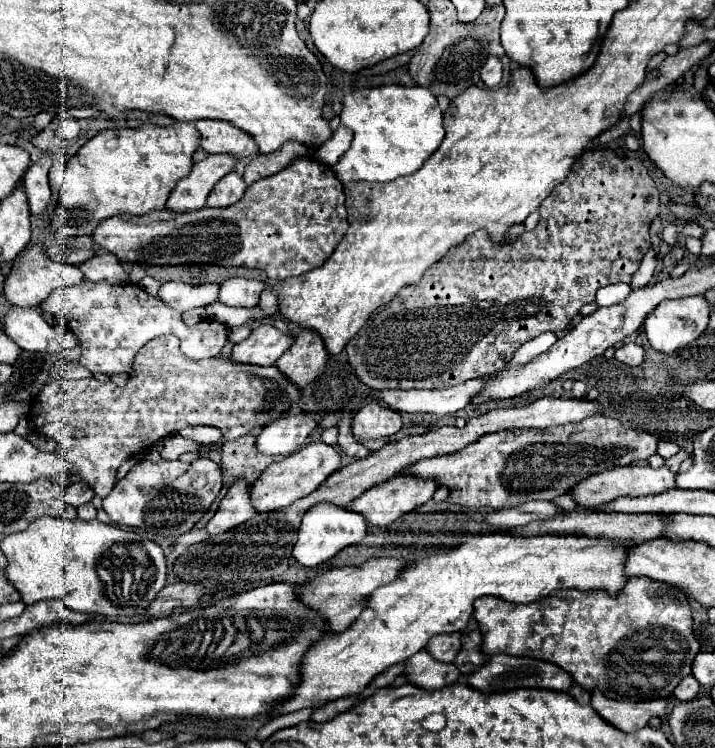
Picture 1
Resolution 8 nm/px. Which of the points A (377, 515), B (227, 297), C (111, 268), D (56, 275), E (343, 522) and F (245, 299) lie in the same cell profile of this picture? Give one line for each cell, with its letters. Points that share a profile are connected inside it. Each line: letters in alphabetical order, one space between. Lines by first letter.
A
B F
C
D
E

